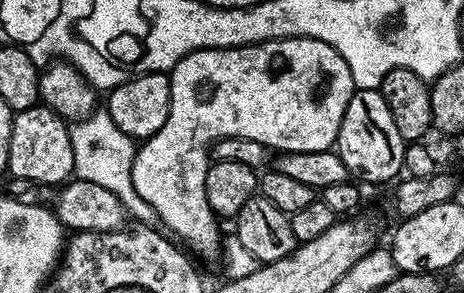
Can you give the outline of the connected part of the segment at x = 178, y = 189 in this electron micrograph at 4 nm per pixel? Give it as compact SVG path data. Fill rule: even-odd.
M272 38L270 42L256 42L253 46L194 50L170 70L169 77L171 103L167 122L136 149L132 184L137 196L155 209L166 229L192 255L218 255L221 250L220 223L209 208L209 200L205 196L209 144L215 143L218 138L248 138L257 140L272 151L288 154L332 149L339 137L345 108L356 91L349 64L345 64L345 60L332 46L316 38ZM318 82L327 82L327 91L320 98L315 95Z

